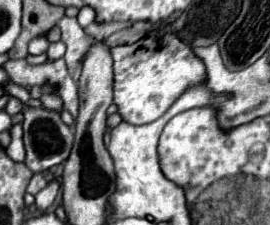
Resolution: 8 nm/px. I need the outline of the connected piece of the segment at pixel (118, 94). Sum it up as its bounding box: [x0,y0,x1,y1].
[110,25,206,125]

